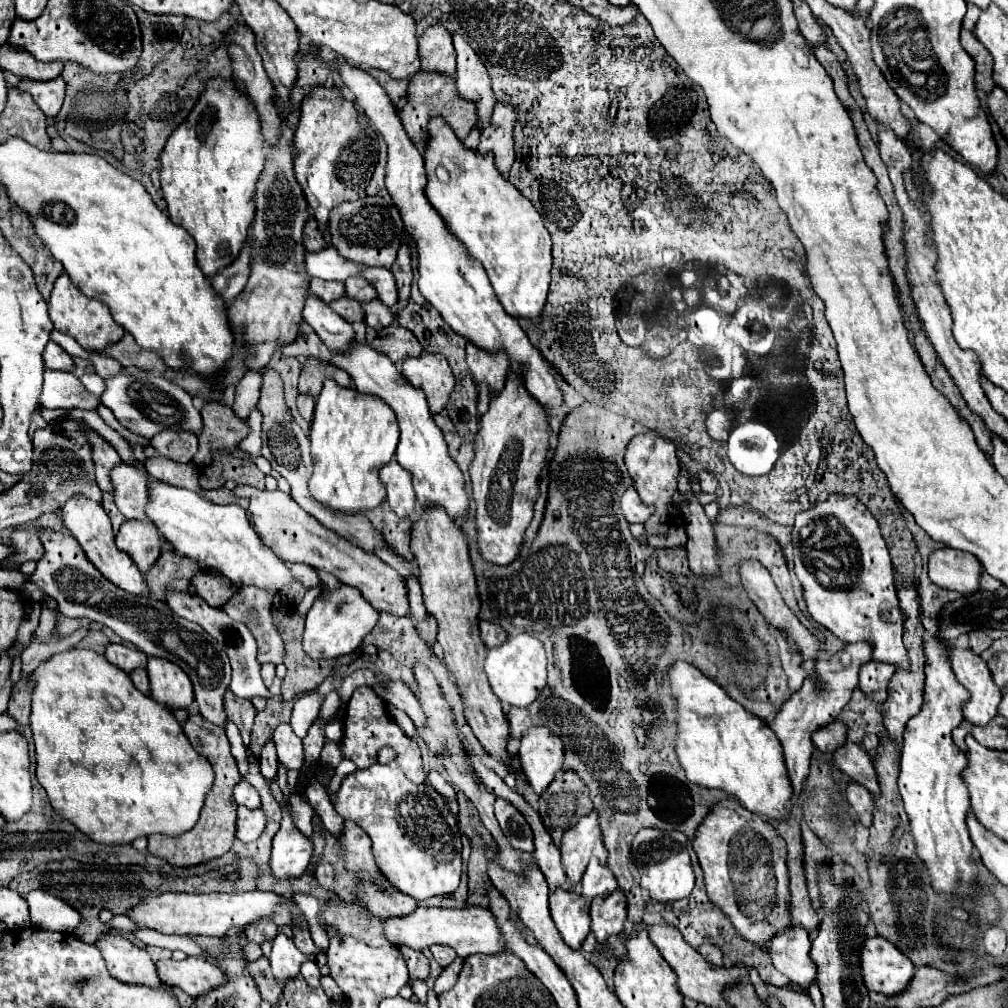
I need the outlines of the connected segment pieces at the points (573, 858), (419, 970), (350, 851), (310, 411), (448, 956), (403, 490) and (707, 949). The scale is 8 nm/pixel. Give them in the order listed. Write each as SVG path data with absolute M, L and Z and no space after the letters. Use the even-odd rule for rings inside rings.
M592 811L584 819L580 819L576 827L572 827L564 833L560 853L562 853L564 871L566 871L572 887L580 883L580 879L586 871L586 865L592 857L598 857L600 863L606 863L608 853L602 843L602 833L598 827L596 811Z
M406 947L402 951L402 955L404 955L404 961L406 961L408 969L410 969L410 977L420 977L420 979L426 979L428 977L430 969L428 969L428 959L424 957L424 953L412 951L412 949Z
M344 821L340 835L332 835L330 831L326 831L326 827L322 827L322 837L326 841L324 853L314 865L314 877L322 889L332 891L344 903L360 903L370 913L384 917L384 919L408 915L410 911L414 911L418 907L416 899L412 899L410 895L404 895L402 891L396 891L392 887L392 883L388 883L388 879L384 879L384 873L380 871L374 855L372 855L370 839L368 839L368 835L364 835L364 831L360 831L360 827L356 827L356 823ZM372 879L380 879L384 883L384 887L388 887L388 893L386 891L380 893L380 887L372 887Z
M298 395L298 411L310 423L310 419L314 415L314 399L306 397L306 395Z
M432 945L429 948L432 951L432 955L434 955L434 959L438 961L438 965L442 965L442 967L446 967L446 965L450 965L454 959L456 959L456 953L454 950L447 946L442 945Z
M394 459L380 469L380 481L388 493L388 505L398 517L410 517L416 509L416 495L412 489L412 479L406 469L402 469Z
M706 943L706 945L700 945L700 947L698 947L698 951L702 953L704 959L709 963L712 963L717 967L722 967L724 965L724 956L719 947Z

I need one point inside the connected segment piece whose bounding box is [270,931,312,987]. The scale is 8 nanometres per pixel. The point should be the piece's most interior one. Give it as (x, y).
(285, 959)

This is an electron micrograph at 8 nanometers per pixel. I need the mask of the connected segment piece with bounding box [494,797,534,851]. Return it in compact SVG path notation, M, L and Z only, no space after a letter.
M496 797L494 811L496 811L496 819L500 823L500 829L508 837L510 845L518 851L534 851L532 831L530 831L530 825L526 823L526 819L522 817L522 813L502 797Z

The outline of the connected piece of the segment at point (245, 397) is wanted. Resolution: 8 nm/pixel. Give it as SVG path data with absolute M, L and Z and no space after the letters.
M248 371L240 383L236 385L236 399L232 405L232 411L240 417L246 419L250 409L256 407L258 403L258 395L260 395L260 373L256 371Z

